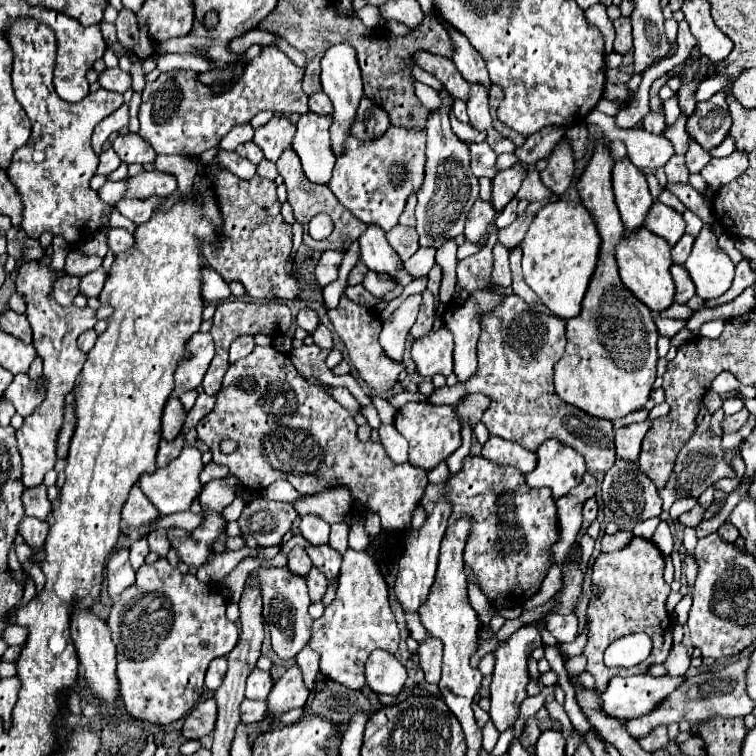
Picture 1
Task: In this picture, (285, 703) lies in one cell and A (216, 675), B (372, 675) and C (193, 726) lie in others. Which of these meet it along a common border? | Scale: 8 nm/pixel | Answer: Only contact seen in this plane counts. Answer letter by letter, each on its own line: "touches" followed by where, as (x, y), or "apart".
A: apart
B: apart
C: apart

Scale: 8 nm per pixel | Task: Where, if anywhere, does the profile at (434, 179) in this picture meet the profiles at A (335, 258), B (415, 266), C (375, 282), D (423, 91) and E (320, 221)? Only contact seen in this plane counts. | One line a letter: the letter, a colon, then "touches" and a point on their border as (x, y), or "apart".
A: apart
B: touches (428, 247)
C: apart
D: touches (441, 102)
E: apart

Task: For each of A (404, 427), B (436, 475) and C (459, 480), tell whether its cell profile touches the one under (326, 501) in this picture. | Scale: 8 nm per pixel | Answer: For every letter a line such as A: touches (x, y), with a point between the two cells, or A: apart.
A: apart
B: apart
C: apart

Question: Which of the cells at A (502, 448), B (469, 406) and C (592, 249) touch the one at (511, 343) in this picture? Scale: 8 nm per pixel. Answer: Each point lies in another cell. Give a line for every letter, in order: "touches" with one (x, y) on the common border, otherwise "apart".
A: touches (513, 440)
B: touches (481, 393)
C: touches (559, 317)

